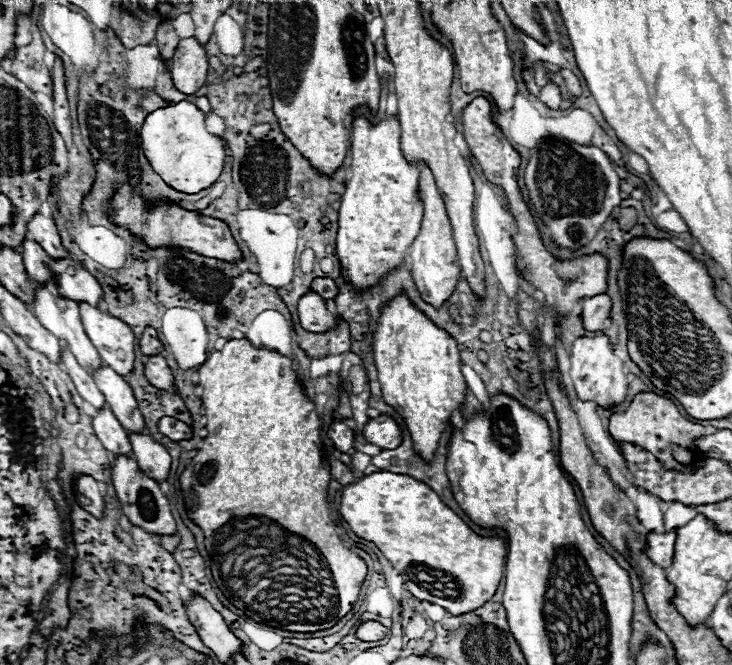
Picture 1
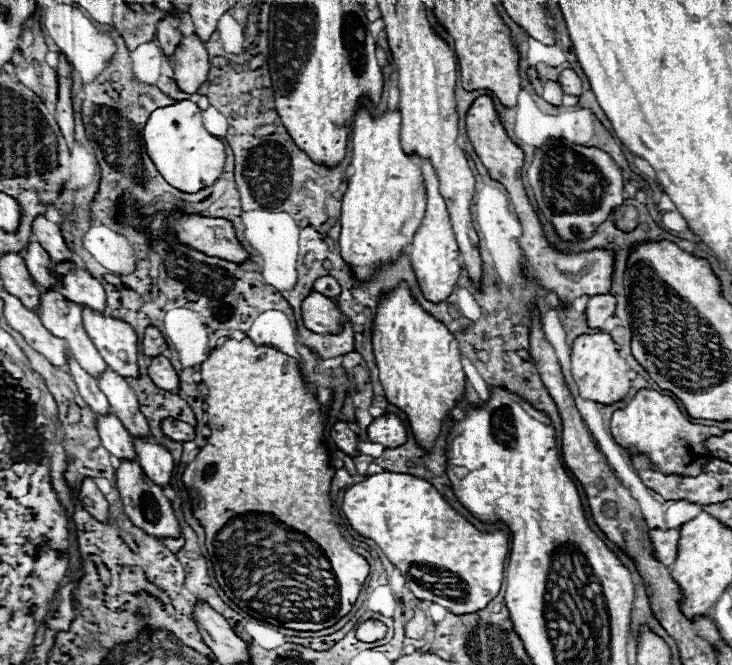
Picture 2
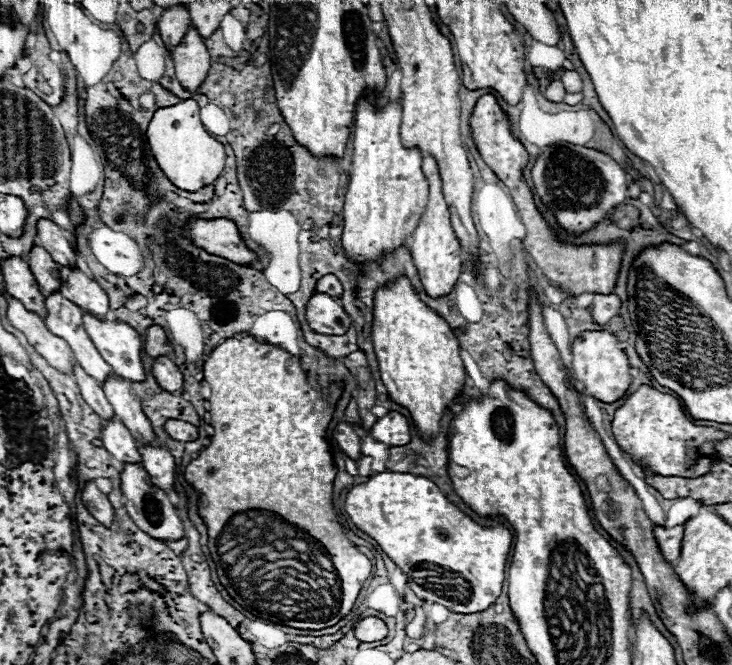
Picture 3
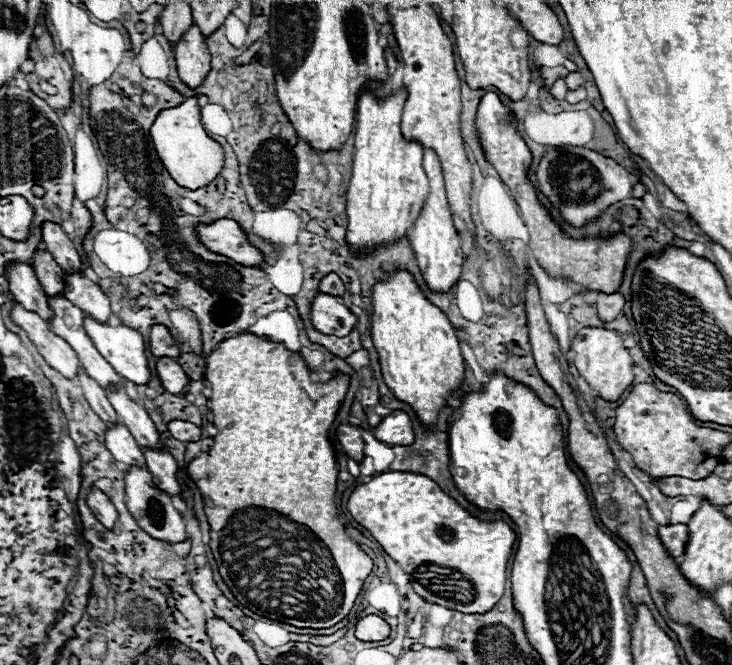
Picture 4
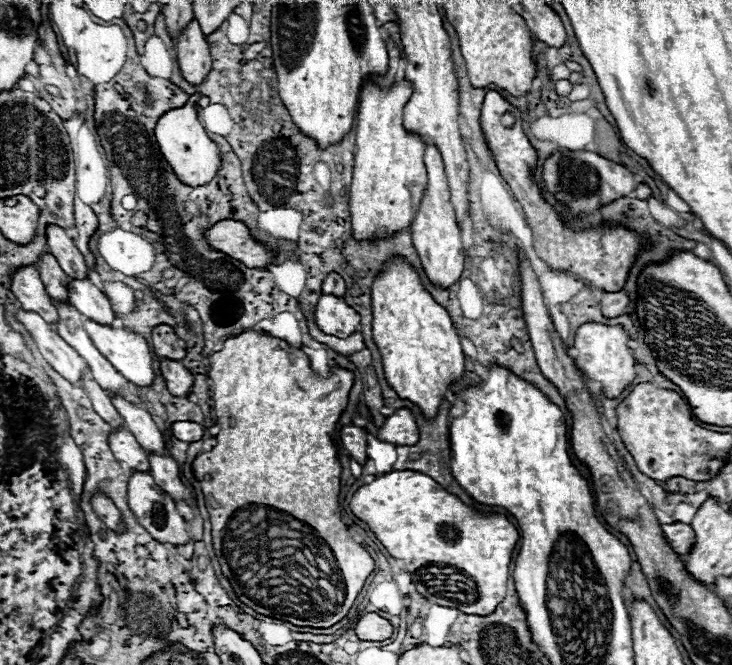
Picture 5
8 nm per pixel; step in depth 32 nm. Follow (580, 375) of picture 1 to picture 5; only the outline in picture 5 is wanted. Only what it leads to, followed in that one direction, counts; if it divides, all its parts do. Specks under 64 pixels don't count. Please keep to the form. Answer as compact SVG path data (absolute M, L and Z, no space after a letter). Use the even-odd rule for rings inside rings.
M586 322L578 328L574 338L576 348L576 366L584 370L586 378L590 382L600 382L604 386L604 394L610 398L616 398L636 376L636 360L632 356L632 348L628 346L630 334L624 326L610 326L610 324L596 324Z

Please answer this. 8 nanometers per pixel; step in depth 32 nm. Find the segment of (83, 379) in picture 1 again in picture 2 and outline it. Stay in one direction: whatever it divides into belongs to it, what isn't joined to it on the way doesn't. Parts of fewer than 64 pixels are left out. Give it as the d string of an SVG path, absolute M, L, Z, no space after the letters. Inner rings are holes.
M70 358L70 376L74 378L80 396L84 398L84 402L98 414L108 414L110 412L110 404L104 396L104 392L98 388L96 378L92 378L84 368L80 368L80 364L76 360Z

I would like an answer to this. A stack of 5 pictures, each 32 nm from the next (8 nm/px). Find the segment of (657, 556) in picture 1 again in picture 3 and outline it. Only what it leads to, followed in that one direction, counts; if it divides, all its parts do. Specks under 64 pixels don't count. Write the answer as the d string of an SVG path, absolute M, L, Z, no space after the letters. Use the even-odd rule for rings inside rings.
M656 526L654 530L656 534L656 540L658 540L658 546L664 554L664 558L670 562L670 564L676 564L680 560L680 552L682 552L682 538L684 538L684 526L674 526L674 528L662 528L662 526Z

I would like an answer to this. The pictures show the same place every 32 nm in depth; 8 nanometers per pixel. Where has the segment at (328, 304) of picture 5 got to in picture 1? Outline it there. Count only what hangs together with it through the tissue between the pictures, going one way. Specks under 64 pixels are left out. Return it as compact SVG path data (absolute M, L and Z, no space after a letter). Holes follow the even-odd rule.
M310 292L304 298L300 298L298 316L304 330L312 330L318 334L328 332L330 328L336 328L342 322L342 318L336 312L330 312L326 308L326 300L316 292Z

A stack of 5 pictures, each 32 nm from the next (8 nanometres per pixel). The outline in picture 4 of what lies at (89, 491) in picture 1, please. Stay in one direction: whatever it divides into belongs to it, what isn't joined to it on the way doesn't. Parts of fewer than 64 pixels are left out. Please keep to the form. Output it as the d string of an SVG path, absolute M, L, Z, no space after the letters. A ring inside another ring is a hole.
M94 488L94 490L88 494L86 502L88 502L88 506L92 508L92 512L96 514L96 518L98 518L106 528L114 528L114 524L116 524L116 520L118 520L118 510L114 508L114 504L110 502L110 498L108 498L104 492L100 492L98 488Z

